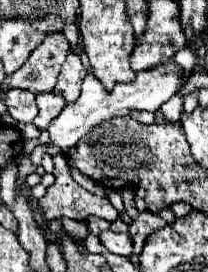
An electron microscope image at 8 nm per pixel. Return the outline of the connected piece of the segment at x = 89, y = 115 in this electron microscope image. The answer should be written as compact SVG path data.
M166 61L162 65L156 65L152 69L140 71L136 73L134 81L130 83L120 83L112 89L112 93L108 93L100 81L94 75L86 75L84 83L82 83L82 95L76 103L70 103L62 109L62 113L52 121L52 125L48 127L50 133L50 141L54 143L54 147L68 151L70 147L74 147L90 129L94 129L96 125L100 125L102 121L110 121L112 117L120 117L120 115L128 115L132 111L158 111L162 107L162 103L166 103L172 95L176 95L184 81L184 69L176 63L176 61Z

